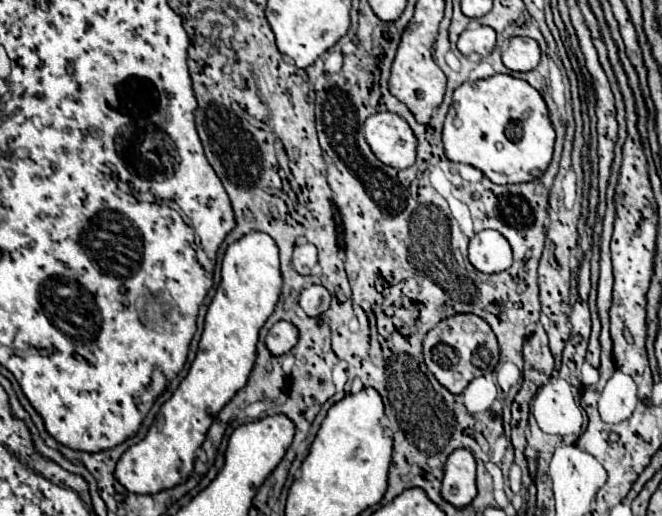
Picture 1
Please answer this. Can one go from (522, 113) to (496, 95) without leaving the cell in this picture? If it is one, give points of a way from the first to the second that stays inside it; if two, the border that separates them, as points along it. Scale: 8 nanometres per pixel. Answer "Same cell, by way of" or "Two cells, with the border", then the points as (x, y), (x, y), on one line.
Same cell, by way of (503, 100)

